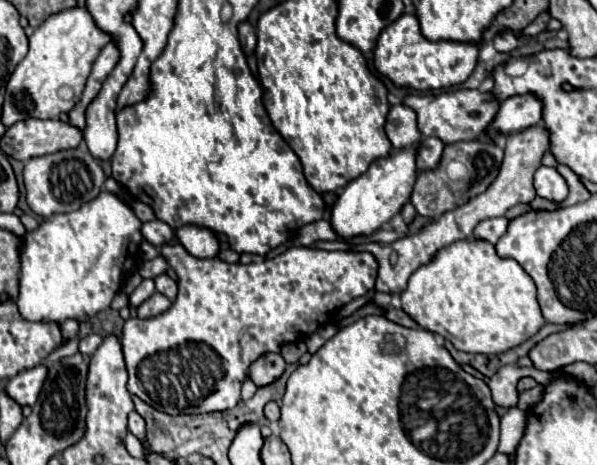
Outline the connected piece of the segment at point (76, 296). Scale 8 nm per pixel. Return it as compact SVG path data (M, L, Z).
M101 191L93 201L81 205L77 211L55 213L53 217L41 221L35 231L27 231L21 237L21 275L17 297L19 315L25 321L63 323L65 319L77 319L83 323L107 309L115 293L121 291L125 275L139 267L139 247L143 241L141 225L143 223L125 201L121 201L115 193Z

